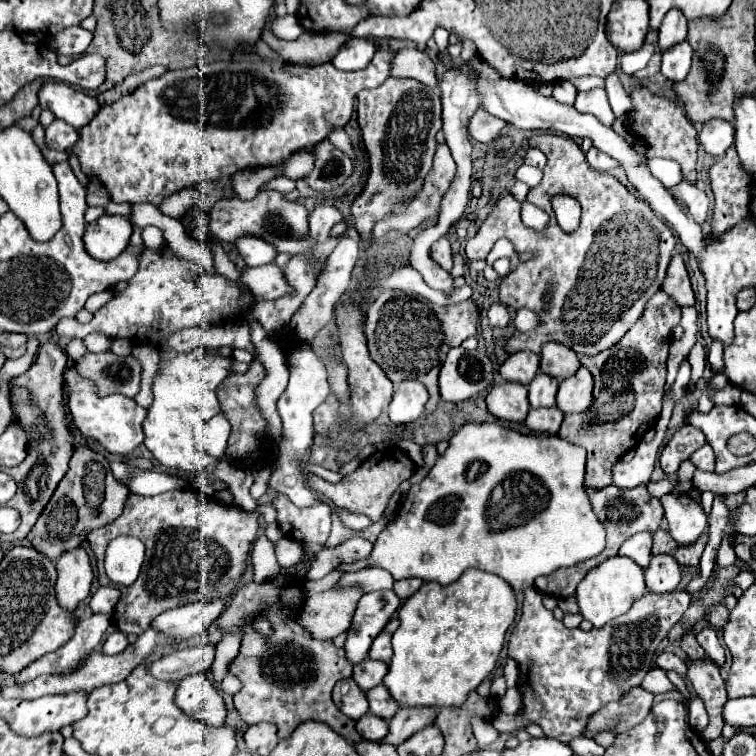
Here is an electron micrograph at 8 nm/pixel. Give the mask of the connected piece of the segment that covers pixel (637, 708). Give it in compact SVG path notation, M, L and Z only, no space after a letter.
M633 687L627 695L623 695L621 701L607 703L599 713L595 713L589 719L585 735L595 737L595 733L599 731L623 733L639 725L651 711L651 705L653 705L653 695L647 693L643 687Z

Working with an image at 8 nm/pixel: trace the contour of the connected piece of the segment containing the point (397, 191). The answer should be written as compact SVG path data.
M391 77L383 85L365 89L357 95L357 113L363 141L369 151L371 173L363 193L355 199L351 213L363 241L369 243L373 225L391 213L399 201L413 197L433 165L435 133L441 129L439 91L425 87L415 79Z

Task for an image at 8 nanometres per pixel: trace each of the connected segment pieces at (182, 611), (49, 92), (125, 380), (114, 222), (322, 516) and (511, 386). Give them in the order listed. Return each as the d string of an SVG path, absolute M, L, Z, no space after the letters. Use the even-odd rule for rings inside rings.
M223 601L213 603L189 603L169 611L163 611L153 619L153 629L163 637L185 641L199 633L205 633L207 627L223 613Z
M45 83L39 91L41 109L49 109L57 119L63 119L71 127L87 125L99 111L99 103L65 83Z
M89 353L77 361L77 371L83 377L93 379L101 395L121 393L125 397L135 397L141 387L141 363L133 355Z
M103 215L85 231L85 249L99 261L111 261L129 245L133 225L121 215Z
M277 493L271 505L277 511L277 525L283 535L299 543L327 543L331 533L331 507L327 503L297 507L287 495Z
M497 383L487 393L487 409L503 421L521 423L527 417L529 401L527 401L527 387L521 383Z

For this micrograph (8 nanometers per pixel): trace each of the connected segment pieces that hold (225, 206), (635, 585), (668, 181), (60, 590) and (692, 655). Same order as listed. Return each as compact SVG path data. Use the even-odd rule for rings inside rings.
M259 191L255 199L223 199L217 201L209 213L209 229L213 237L221 243L233 243L237 237L251 233L259 235L267 243L275 245L277 251L287 255L307 255L313 245L317 245L307 233L307 211L303 205L285 201L279 191Z
M611 557L607 561L603 561L601 565L593 567L585 579L577 585L577 593L575 593L575 599L577 599L577 605L581 609L581 615L583 619L591 621L593 627L603 627L605 623L609 623L611 619L623 615L629 611L629 607L647 591L645 587L645 581L643 581L643 569L633 563L631 559L627 557Z
M649 159L649 171L667 187L673 189L677 183L681 183L681 169L671 159Z
M75 547L57 559L57 601L61 607L75 611L77 605L89 595L93 583L93 569L89 555L83 547Z
M687 631L687 633L683 635L683 639L681 639L681 649L685 651L685 655L687 655L689 661L693 661L693 659L705 659L705 651L703 651L701 645L697 643L693 631Z

